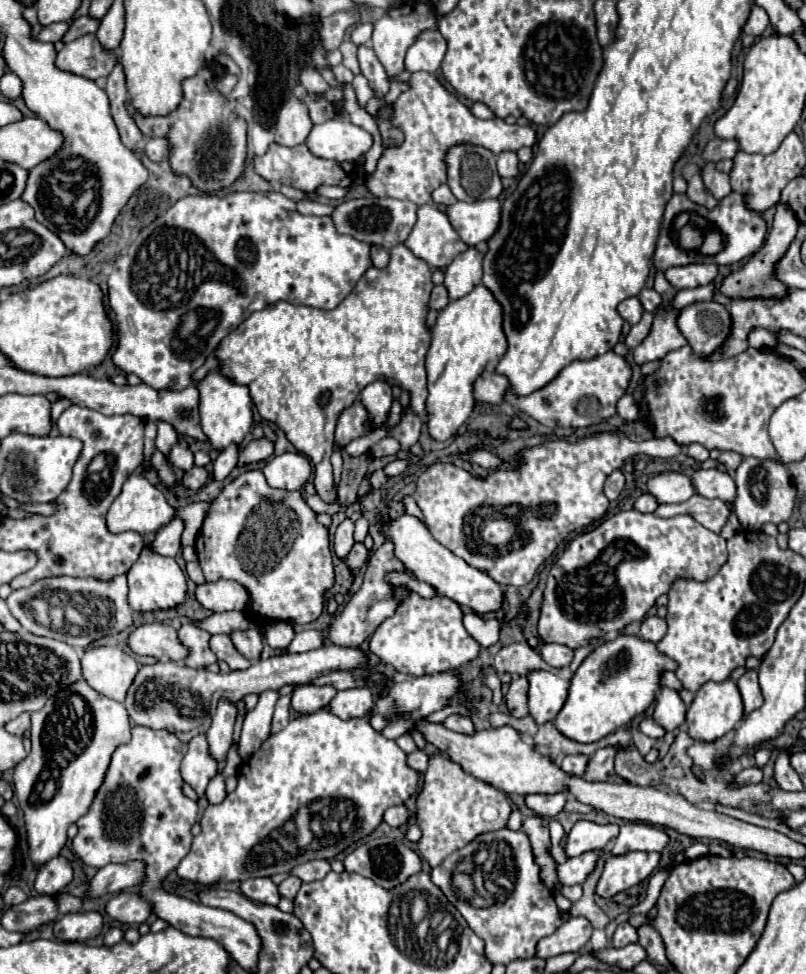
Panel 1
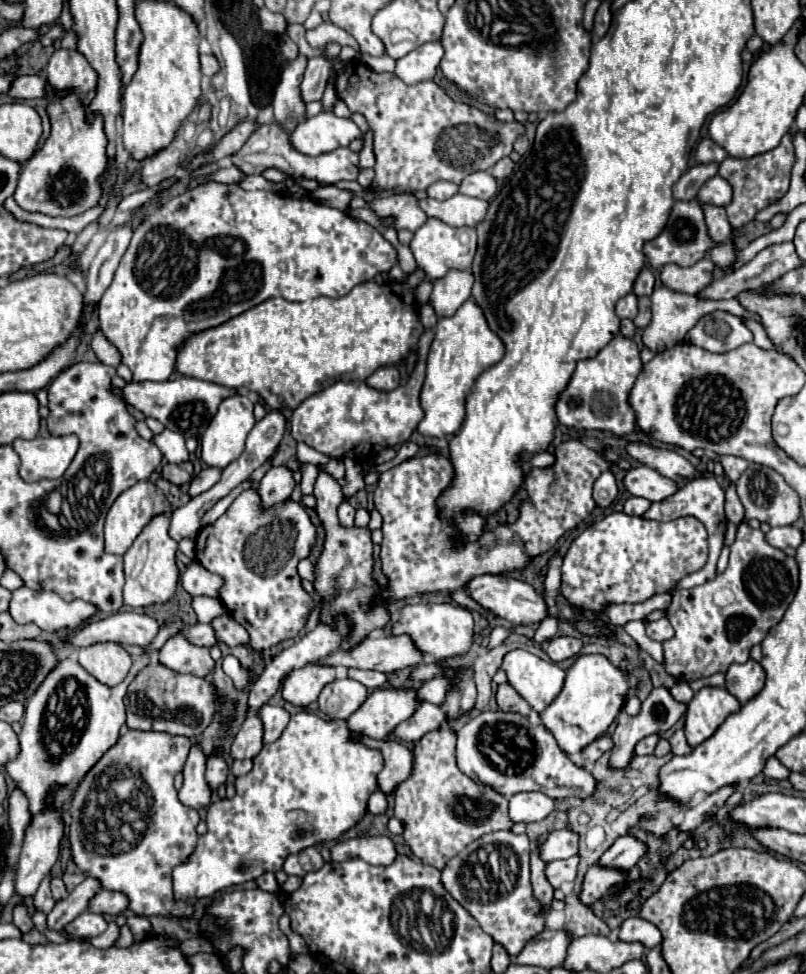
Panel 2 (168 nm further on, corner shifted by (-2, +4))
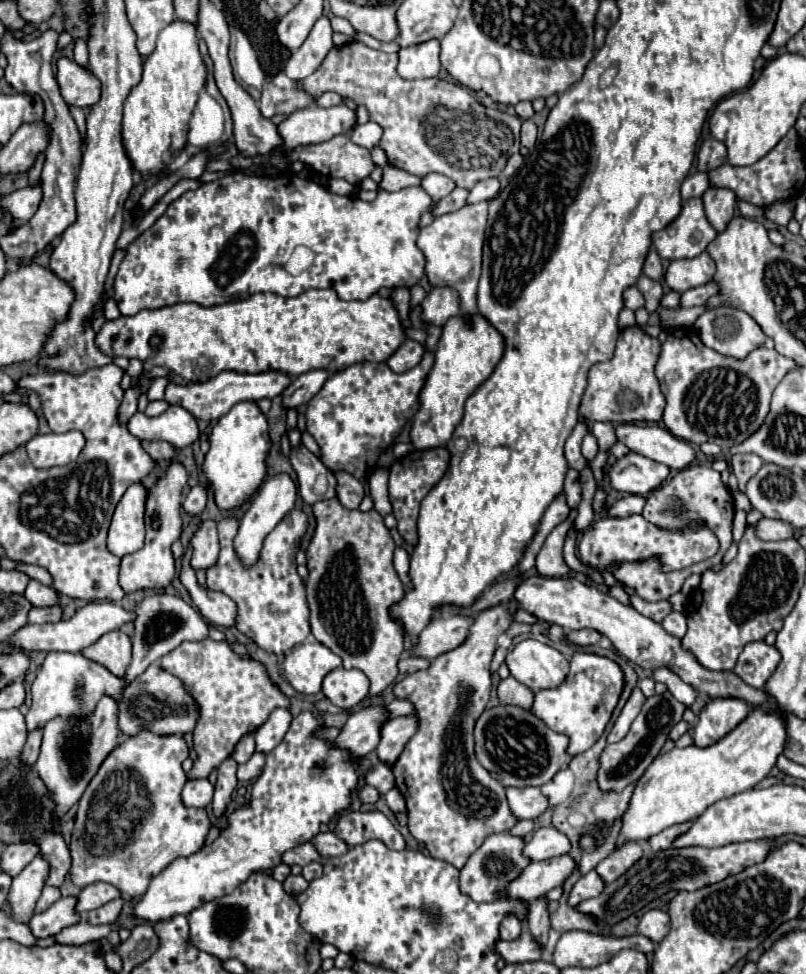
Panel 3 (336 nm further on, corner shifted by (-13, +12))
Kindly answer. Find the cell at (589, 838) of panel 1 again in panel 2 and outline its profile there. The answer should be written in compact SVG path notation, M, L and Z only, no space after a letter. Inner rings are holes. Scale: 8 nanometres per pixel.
M570 828L552 832L542 844L542 858L546 858L546 862L570 858L574 854L578 854L578 834Z

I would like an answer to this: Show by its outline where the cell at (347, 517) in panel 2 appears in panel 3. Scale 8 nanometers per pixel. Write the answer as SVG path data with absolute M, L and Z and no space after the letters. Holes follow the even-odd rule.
M335 474L337 478L337 498L345 508L359 508L363 500L363 482L351 474Z

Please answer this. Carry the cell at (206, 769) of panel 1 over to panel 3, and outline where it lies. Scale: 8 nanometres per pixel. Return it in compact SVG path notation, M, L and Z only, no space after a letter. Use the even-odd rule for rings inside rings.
M209 780L187 782L181 794L181 800L189 808L205 808L213 798L213 786Z

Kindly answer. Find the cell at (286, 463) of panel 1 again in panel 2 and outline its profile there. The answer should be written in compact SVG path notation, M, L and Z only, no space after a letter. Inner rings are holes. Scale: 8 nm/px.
M272 466L258 484L262 504L272 506L276 502L288 500L294 486L296 486L296 482L294 482L292 470L288 466Z

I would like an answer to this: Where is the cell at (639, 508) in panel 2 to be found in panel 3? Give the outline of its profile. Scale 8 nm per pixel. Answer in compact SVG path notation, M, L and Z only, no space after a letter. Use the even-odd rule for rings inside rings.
M629 494L629 496L623 496L619 498L613 506L607 508L607 516L615 516L615 518L625 518L625 516L631 516L631 514L639 514L645 506L645 498L643 496L635 496L635 494Z

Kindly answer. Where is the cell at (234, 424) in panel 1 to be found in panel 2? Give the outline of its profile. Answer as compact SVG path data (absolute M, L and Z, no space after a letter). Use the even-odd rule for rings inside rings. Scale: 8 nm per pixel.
M232 394L228 396L226 400L222 400L222 404L218 406L218 412L216 416L212 418L212 422L208 424L204 436L202 436L202 460L208 464L208 466L218 466L218 468L226 468L232 460L236 460L242 450L244 450L244 442L246 442L246 436L248 432L252 430L252 426L256 424L254 416L252 416L252 400L244 394Z

